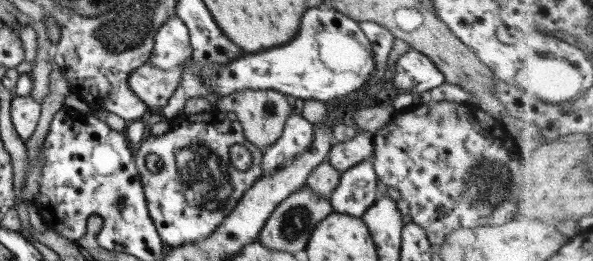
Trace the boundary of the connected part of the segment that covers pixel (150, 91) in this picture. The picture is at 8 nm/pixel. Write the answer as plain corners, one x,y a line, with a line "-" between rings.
191,58
183,61
181,65
173,66
169,71
159,69
159,66
143,65
135,68
135,71
127,77
127,88
143,102
147,108
158,110
166,106
168,100
177,90
181,82
181,74
185,68
189,68

